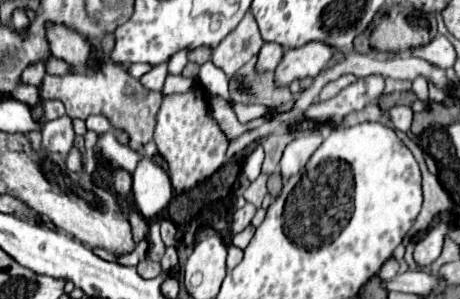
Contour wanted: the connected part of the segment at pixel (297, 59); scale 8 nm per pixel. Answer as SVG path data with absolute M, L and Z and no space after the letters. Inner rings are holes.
M310 41L300 49L288 49L276 67L276 83L290 85L294 79L316 77L316 73L326 67L334 53L336 49L332 49L332 45L320 45L320 41Z

